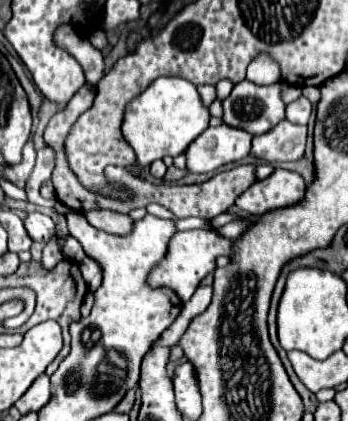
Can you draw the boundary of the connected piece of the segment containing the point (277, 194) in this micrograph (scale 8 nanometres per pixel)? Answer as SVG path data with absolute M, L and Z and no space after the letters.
M275 169L267 179L255 181L237 197L237 207L253 217L261 213L291 207L305 197L305 181L301 173L289 169Z

